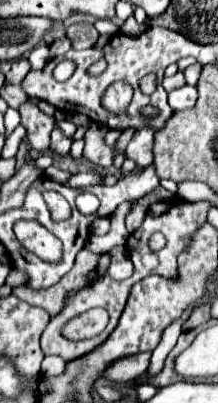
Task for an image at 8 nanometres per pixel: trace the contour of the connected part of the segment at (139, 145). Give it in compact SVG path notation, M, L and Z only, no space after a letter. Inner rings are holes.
M144 128L138 130L128 146L128 158L136 160L138 168L144 168L148 164L154 162L154 154L152 154L152 146L154 146L154 130L152 128Z

